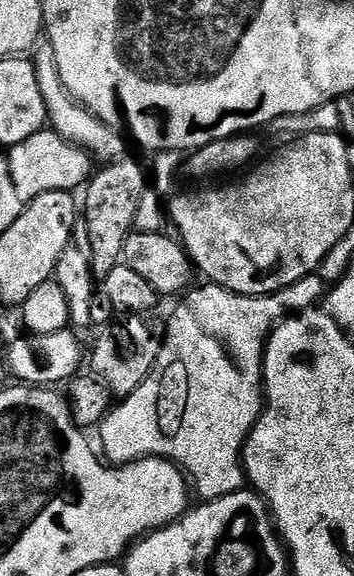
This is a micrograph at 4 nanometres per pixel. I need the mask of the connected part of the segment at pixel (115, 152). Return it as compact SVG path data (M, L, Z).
M39 47L34 50L32 61L37 71L37 83L41 89L41 95L45 100L48 124L55 132L65 138L67 142L86 150L92 158L99 163L110 163L115 159L124 156L126 138L124 139L114 130L112 124L103 122L99 117L95 117L84 108L65 87L61 79L60 69L57 67L57 55L50 47Z

